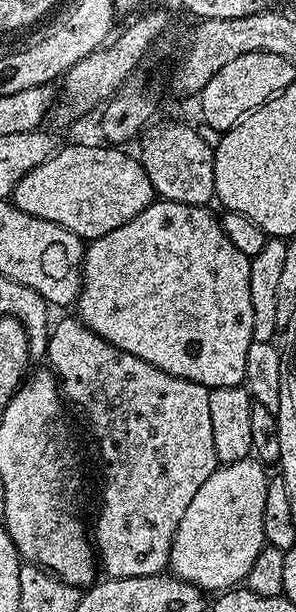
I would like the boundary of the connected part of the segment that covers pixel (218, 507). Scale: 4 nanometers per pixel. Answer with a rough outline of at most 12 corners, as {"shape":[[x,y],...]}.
{"shape":[[217,465],[178,524],[171,573],[201,592],[247,579],[266,545],[269,471]]}

